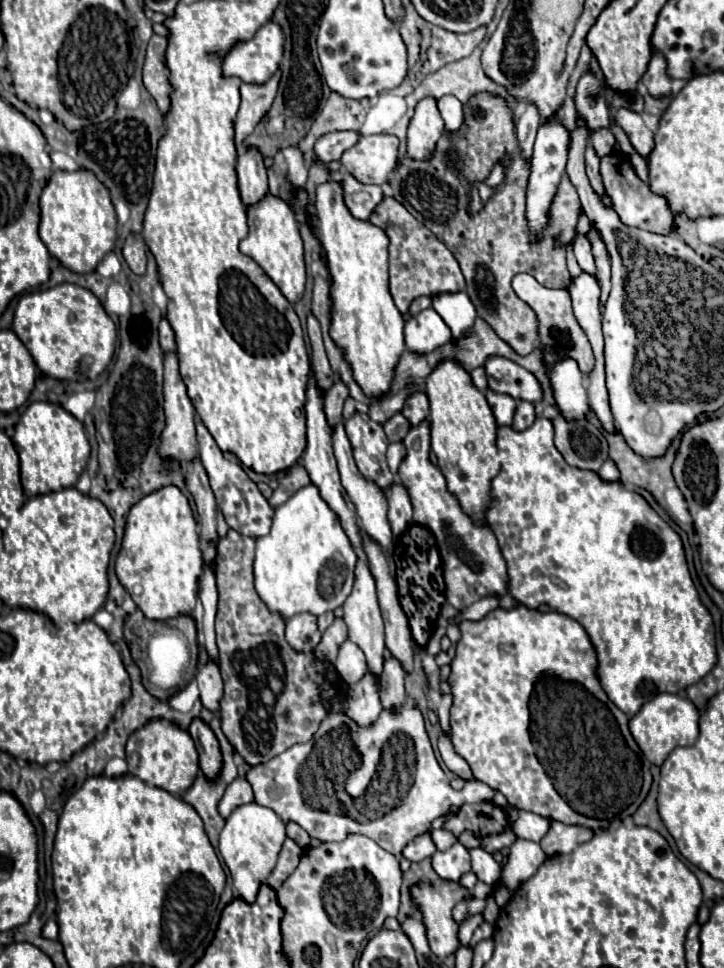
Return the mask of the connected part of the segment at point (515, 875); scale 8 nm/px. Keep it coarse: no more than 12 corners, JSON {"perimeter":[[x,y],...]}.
{"perimeter":[[537,842],[511,844],[497,886],[517,890],[547,856]]}

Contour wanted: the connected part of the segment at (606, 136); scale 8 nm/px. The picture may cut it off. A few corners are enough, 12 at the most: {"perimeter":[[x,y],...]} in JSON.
{"perimeter":[[609,130],[591,132],[589,140],[599,158],[613,152]]}

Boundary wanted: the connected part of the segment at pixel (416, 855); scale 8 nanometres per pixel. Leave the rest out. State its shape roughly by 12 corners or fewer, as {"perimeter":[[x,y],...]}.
{"perimeter":[[417,836],[405,846],[409,862],[421,862],[435,852],[431,836]]}

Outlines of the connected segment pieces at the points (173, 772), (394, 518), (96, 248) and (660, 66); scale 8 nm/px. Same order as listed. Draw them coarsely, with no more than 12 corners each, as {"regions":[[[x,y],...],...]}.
{"regions":[[[153,720],[127,742],[127,772],[181,796],[199,772],[193,738]],[[393,482],[387,492],[393,536],[411,524],[407,488]],[[53,172],[41,240],[71,272],[93,272],[117,238],[93,172]],[[655,54],[641,76],[653,98],[671,94],[663,56]]]}

